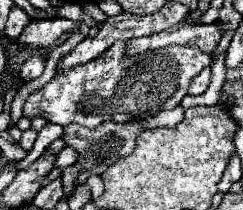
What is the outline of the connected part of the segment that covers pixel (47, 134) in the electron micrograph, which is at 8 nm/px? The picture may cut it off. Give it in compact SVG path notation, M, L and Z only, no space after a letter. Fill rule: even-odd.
M46 123L44 127L42 127L42 131L38 133L38 139L36 139L36 143L34 143L34 147L32 147L32 151L28 153L28 157L24 159L24 161L20 161L20 163L16 163L16 167L18 169L24 169L24 167L28 167L30 163L34 163L44 151L46 151L46 147L54 141L54 139L60 139L60 135L62 135L64 131L62 131L62 125L56 125L56 123Z

